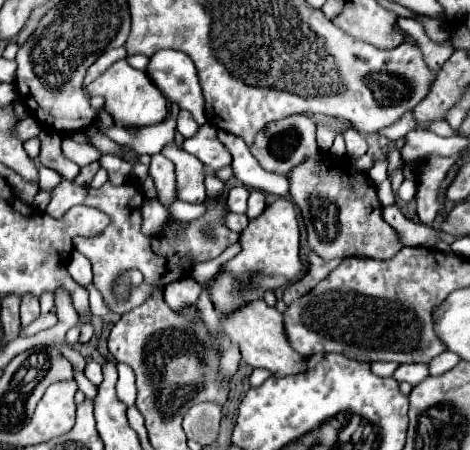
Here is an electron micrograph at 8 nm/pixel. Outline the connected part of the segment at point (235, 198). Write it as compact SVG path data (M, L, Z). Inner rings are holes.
M234 187L228 193L226 205L232 213L246 213L246 199L248 199L248 189L246 187Z

